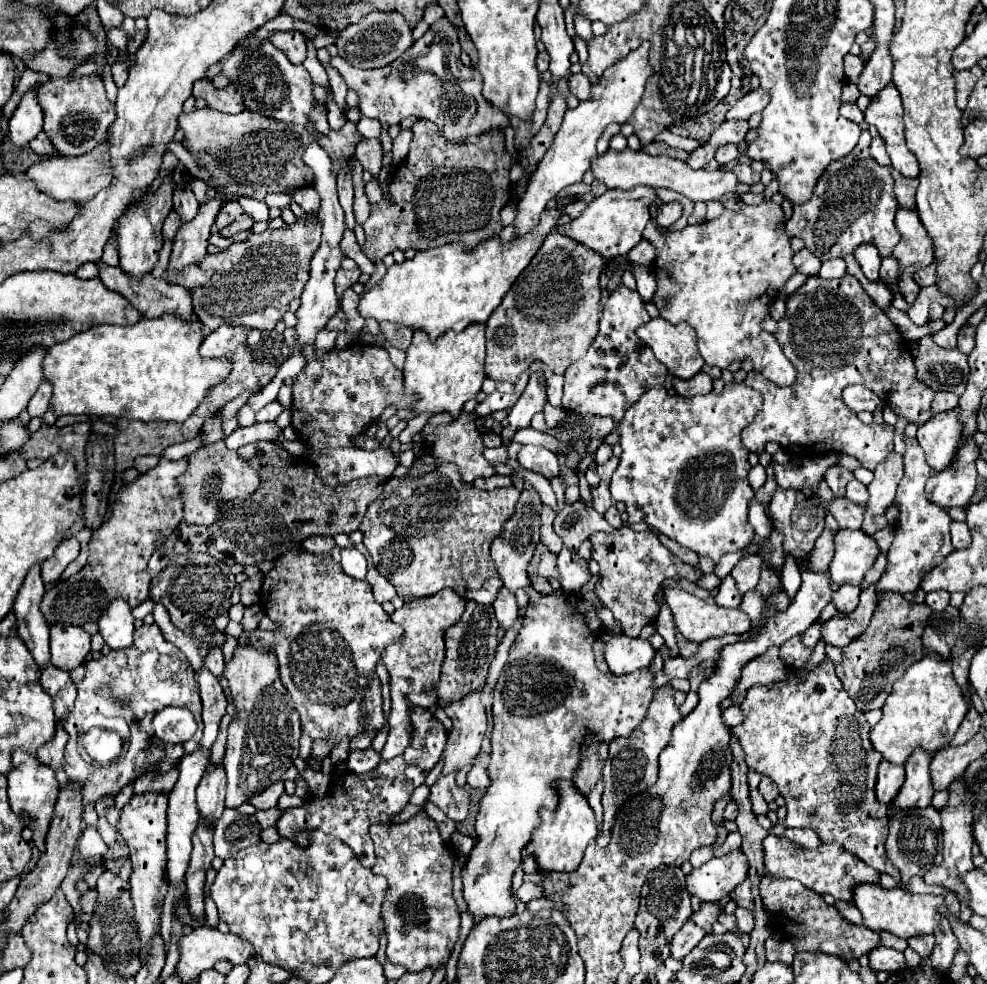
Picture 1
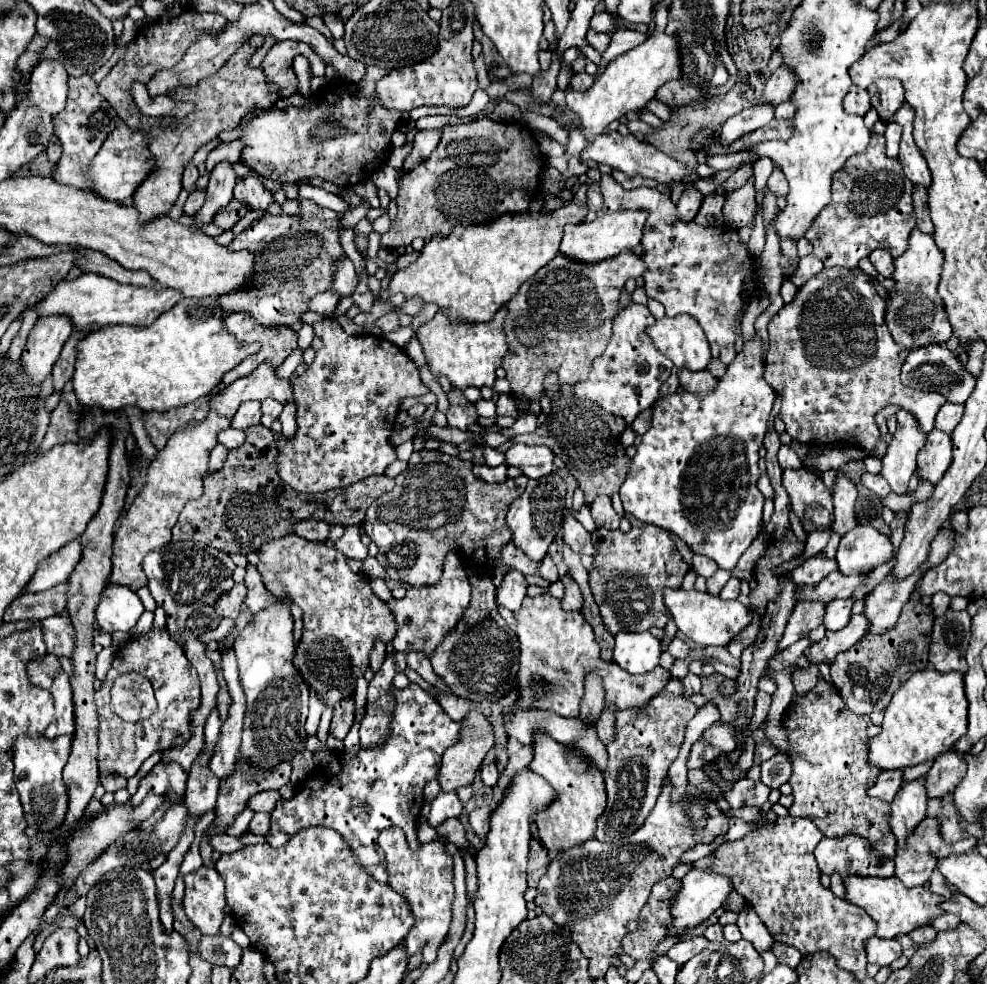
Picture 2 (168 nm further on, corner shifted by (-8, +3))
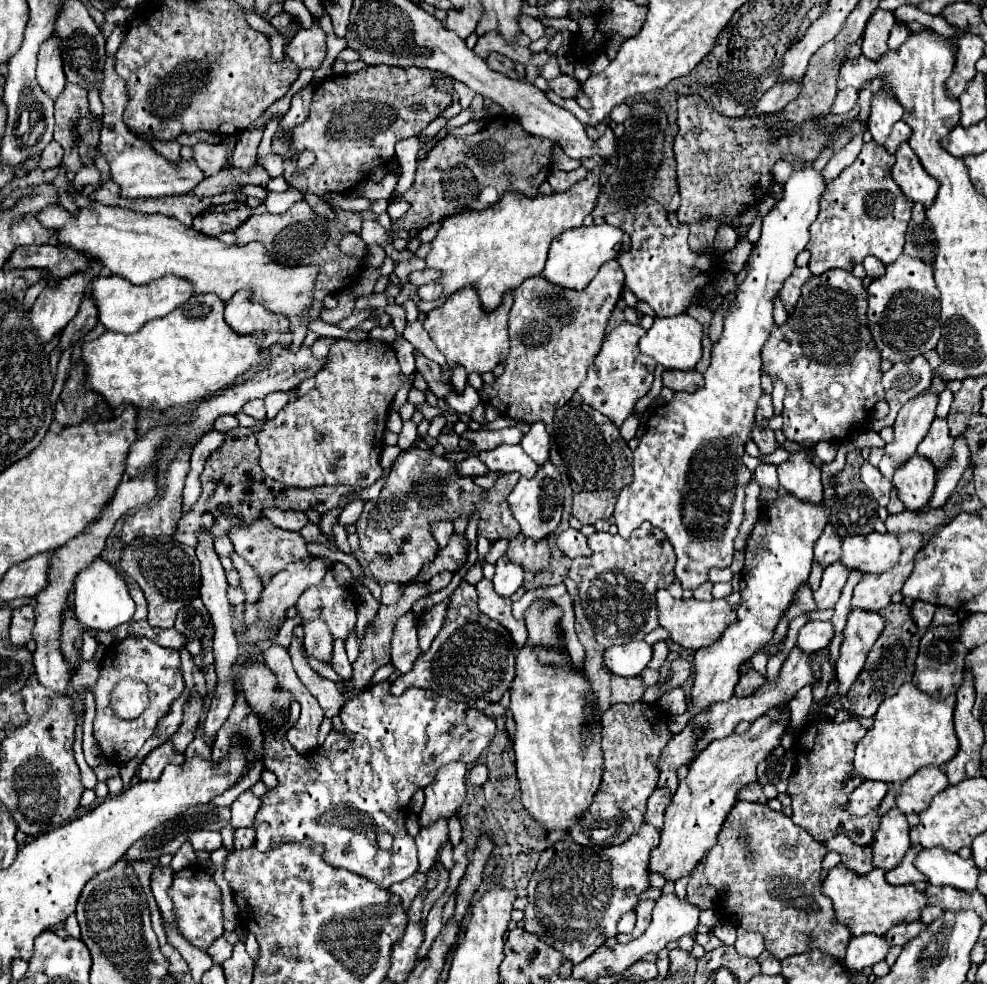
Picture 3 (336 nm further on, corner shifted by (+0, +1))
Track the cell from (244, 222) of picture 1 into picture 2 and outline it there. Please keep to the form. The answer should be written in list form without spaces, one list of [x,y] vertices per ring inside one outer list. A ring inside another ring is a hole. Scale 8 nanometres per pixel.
[[[247,176],[235,186],[235,198],[245,202],[249,210],[261,210],[267,212],[269,204],[273,202],[273,194],[263,188],[263,184],[257,180],[257,176]]]

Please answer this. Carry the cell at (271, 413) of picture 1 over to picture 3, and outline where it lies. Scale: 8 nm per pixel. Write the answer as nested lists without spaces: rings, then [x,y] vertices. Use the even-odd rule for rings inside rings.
[[[251,400],[243,406],[243,412],[247,416],[253,416],[255,420],[265,420],[265,404],[263,400]]]

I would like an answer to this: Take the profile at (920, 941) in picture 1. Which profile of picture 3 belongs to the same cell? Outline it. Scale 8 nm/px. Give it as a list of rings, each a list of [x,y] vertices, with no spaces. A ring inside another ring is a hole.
[[[921,920],[909,922],[909,924],[897,924],[897,926],[893,926],[885,934],[885,940],[887,940],[889,946],[903,946],[903,944],[907,944],[909,940],[913,940],[923,930],[925,930],[925,924]]]

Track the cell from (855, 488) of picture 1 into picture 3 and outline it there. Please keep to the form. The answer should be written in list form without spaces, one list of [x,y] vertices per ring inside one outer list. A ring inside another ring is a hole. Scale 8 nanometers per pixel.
[[[863,462],[863,466],[861,466],[861,480],[871,490],[873,498],[877,500],[879,506],[887,506],[889,504],[889,494],[891,494],[893,484],[879,472],[877,466],[873,466],[869,462]]]

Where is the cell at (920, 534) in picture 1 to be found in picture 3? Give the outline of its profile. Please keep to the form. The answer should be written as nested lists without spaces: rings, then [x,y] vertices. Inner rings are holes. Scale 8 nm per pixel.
[[[851,612],[847,626],[843,630],[843,642],[839,648],[839,658],[835,660],[837,694],[847,696],[853,680],[859,676],[869,648],[881,634],[883,620],[879,614],[871,612]]]

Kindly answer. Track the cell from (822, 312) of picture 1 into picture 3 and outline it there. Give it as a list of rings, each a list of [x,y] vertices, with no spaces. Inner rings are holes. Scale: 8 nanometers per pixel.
[[[831,270],[809,278],[803,286],[801,300],[795,306],[795,314],[789,316],[783,326],[775,326],[763,346],[763,370],[771,378],[781,378],[787,384],[787,394],[783,400],[785,438],[807,448],[813,448],[821,440],[845,440],[855,430],[855,422],[859,426],[865,424],[873,406],[885,398],[879,364],[881,358],[873,348],[873,338],[867,326],[867,292],[861,280],[845,270]]]

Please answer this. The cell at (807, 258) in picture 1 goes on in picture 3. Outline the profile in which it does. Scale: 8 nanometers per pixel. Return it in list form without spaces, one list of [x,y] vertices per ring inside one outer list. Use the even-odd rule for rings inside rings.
[[[803,266],[803,268],[795,268],[793,274],[785,280],[783,290],[779,292],[779,298],[783,300],[785,310],[787,310],[789,316],[793,314],[793,308],[795,308],[799,296],[801,296],[801,286],[803,286],[809,278],[811,278],[811,272],[809,272],[807,266]]]

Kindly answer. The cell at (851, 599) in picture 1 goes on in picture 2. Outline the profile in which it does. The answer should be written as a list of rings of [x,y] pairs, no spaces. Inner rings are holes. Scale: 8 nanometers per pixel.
[[[845,598],[845,600],[831,600],[825,608],[825,628],[827,630],[841,630],[843,626],[847,626],[849,618],[851,618],[851,608],[853,608],[853,598]]]

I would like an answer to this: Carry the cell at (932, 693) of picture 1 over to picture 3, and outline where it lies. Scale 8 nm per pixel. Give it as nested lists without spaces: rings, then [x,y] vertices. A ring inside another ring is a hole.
[[[909,682],[879,706],[873,726],[861,738],[855,750],[855,770],[863,780],[881,780],[887,784],[905,782],[923,766],[941,766],[955,758],[959,740],[953,728],[955,696],[949,700],[929,700],[917,684]]]

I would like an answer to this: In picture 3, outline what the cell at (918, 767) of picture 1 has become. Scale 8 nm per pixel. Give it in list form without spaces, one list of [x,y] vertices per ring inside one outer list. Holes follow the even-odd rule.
[[[893,808],[881,818],[881,826],[871,842],[873,868],[881,868],[885,872],[893,870],[903,860],[909,848],[909,824],[905,816],[897,812],[897,808]]]

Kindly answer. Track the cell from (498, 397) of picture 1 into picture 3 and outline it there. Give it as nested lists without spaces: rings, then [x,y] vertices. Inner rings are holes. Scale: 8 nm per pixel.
[[[467,384],[465,386],[465,390],[463,390],[463,394],[449,393],[445,398],[447,404],[451,409],[460,413],[469,415],[472,410],[481,402],[481,398],[479,398],[479,394],[473,390],[473,388]]]

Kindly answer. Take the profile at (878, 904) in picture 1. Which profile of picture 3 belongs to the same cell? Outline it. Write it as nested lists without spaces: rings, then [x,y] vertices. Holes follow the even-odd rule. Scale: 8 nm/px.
[[[837,864],[833,870],[829,870],[827,878],[823,880],[821,894],[831,898],[835,920],[845,924],[853,936],[867,934],[869,928],[875,928],[873,934],[883,936],[895,924],[919,920],[921,910],[927,906],[925,894],[917,892],[913,886],[891,886],[885,880],[885,872],[881,872],[879,868],[871,870],[865,876],[859,876],[857,872],[845,868],[845,864]]]

